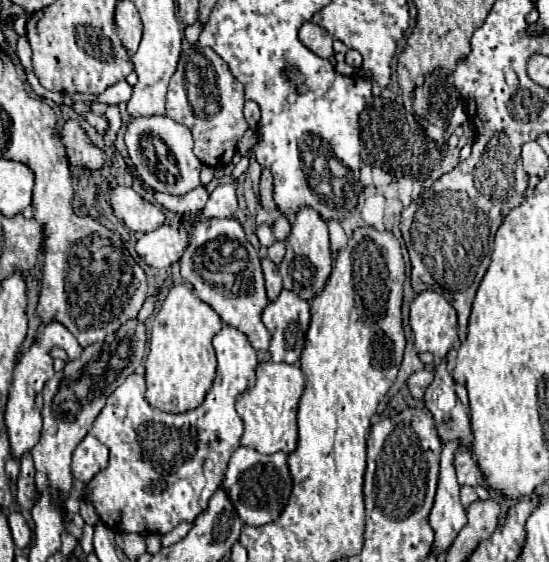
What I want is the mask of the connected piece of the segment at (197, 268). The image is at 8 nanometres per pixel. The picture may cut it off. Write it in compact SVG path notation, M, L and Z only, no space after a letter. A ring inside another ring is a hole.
M198 186L184 196L156 192L154 200L166 210L172 210L176 214L188 214L194 222L190 246L186 248L186 254L180 260L182 278L194 286L198 298L210 304L228 326L240 330L256 350L268 352L272 334L262 324L262 310L268 306L264 274L260 268L260 256L254 250L254 246L246 240L240 222L214 218L206 220L202 216L202 208L208 200L206 186Z

